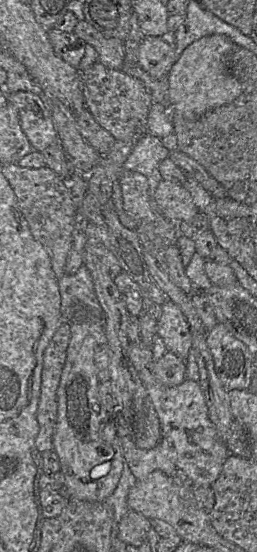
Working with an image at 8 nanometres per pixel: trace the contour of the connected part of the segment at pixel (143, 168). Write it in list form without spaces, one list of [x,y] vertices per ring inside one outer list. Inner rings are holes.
[[[145,134],[133,145],[127,157],[123,171],[136,171],[146,176],[149,184],[149,195],[153,198],[154,192],[162,180],[159,164],[169,158],[170,151],[166,149],[161,139]]]

